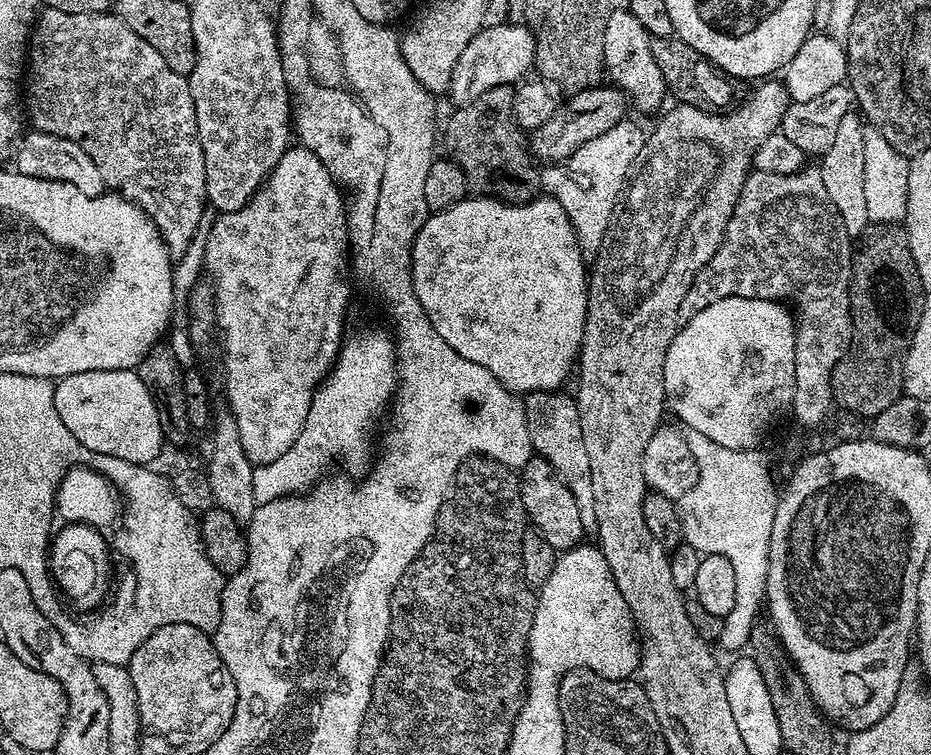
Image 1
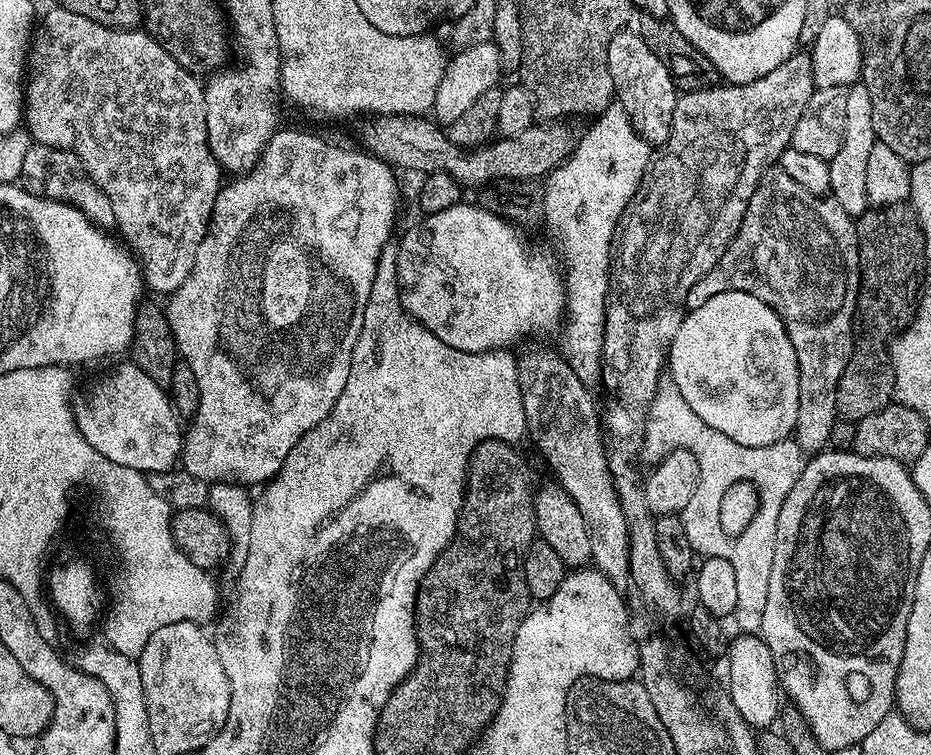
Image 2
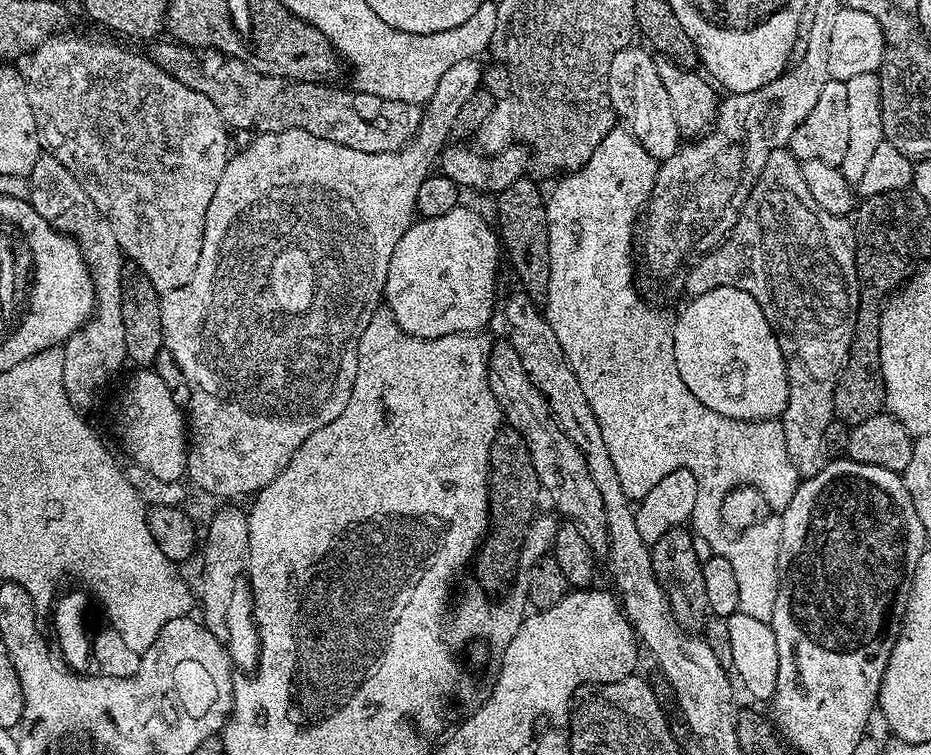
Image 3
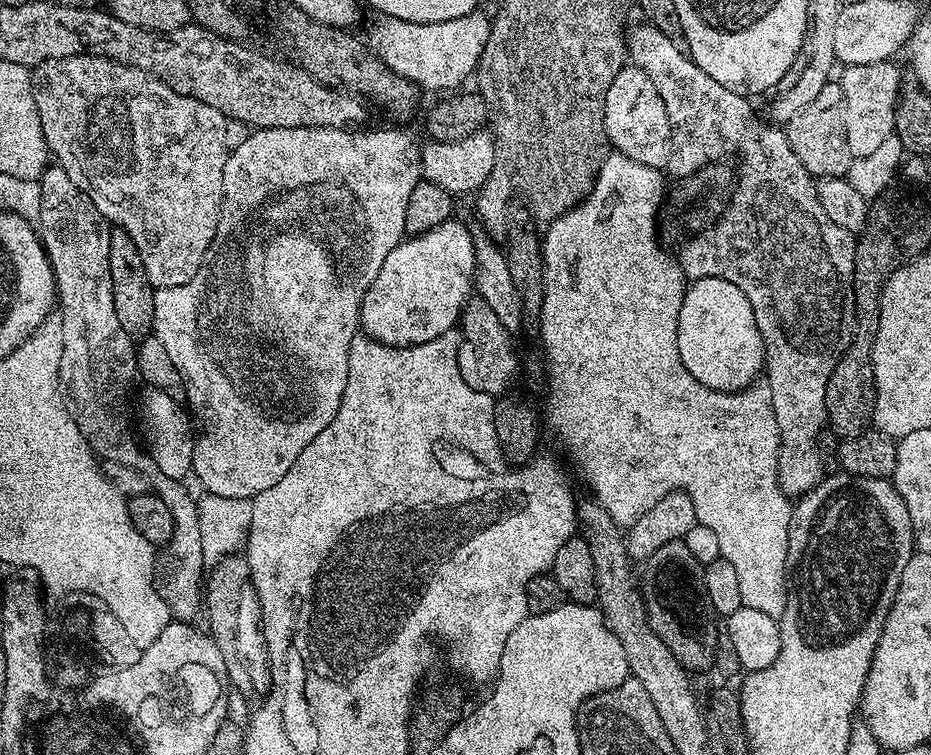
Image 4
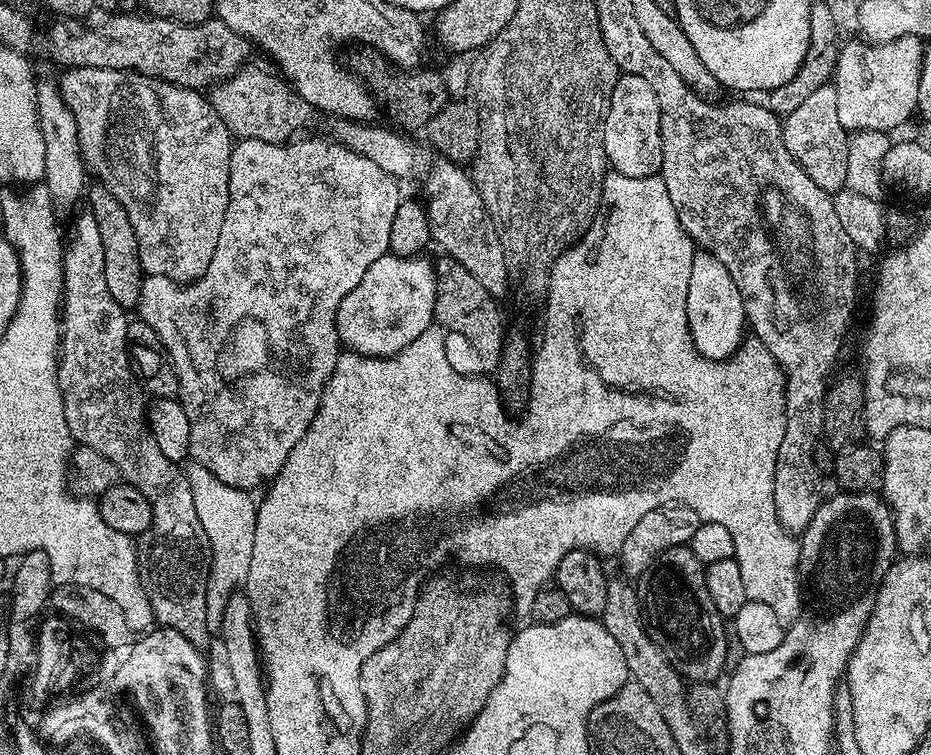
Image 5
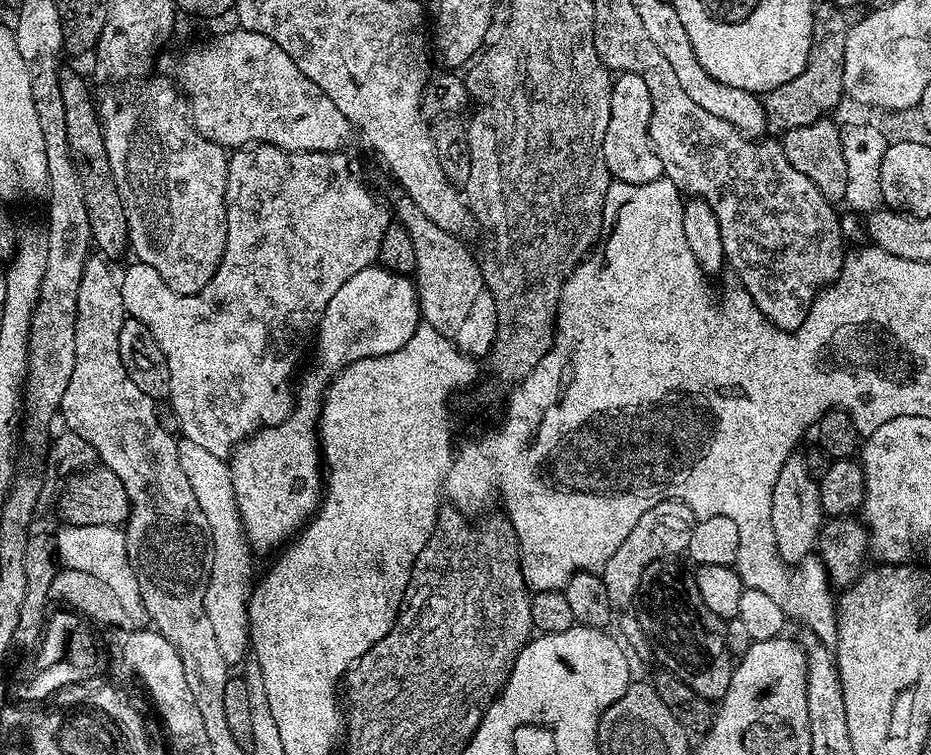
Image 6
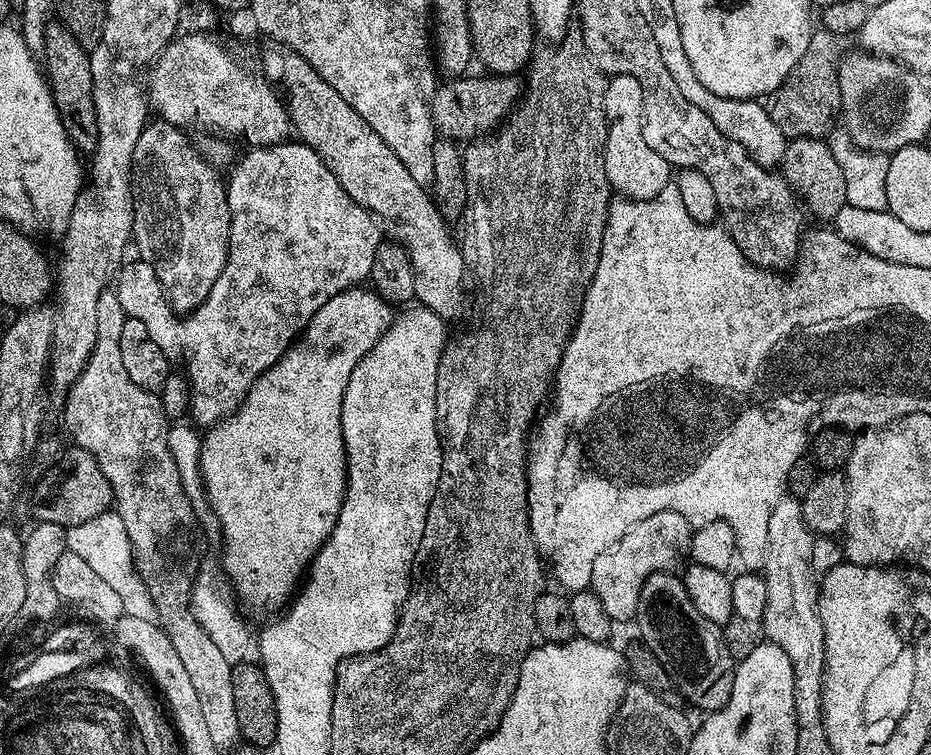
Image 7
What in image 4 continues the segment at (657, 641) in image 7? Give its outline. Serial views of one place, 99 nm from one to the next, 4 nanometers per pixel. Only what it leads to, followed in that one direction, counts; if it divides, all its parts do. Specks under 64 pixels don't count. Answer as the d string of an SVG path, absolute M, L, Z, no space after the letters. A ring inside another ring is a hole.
M671 540L654 550L654 554L643 561L642 568L644 605L654 634L666 642L670 654L674 654L689 673L708 672L715 662L720 628L716 624L718 617L710 606L710 594L706 594L704 565L690 554L683 540Z

